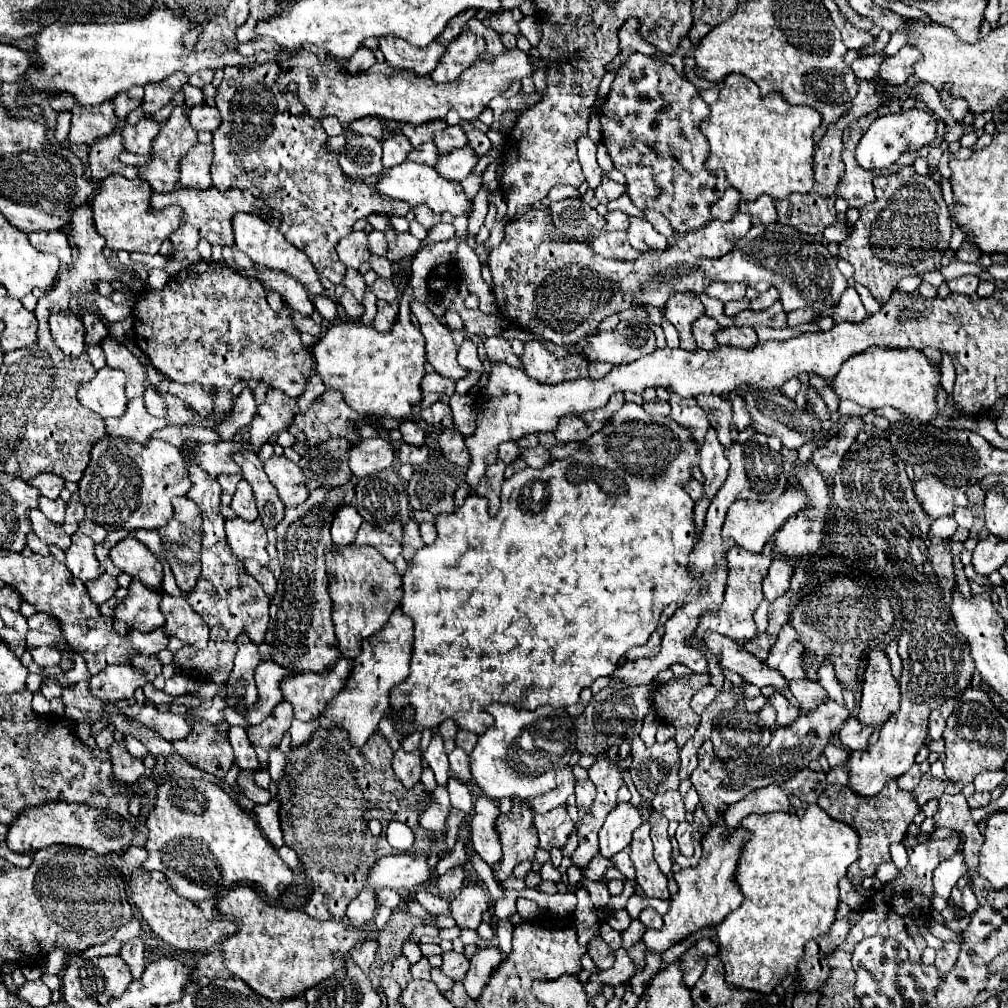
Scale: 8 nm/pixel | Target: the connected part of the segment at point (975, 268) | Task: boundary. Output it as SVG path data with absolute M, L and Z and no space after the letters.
M954 257L948 266L942 268L942 274L945 280L949 280L967 274L978 275L983 270L977 263L964 263Z

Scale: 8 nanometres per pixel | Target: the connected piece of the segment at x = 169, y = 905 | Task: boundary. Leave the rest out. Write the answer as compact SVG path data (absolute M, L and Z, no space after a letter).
M131 848L129 858L121 858L121 874L127 880L129 896L139 908L141 918L149 924L149 928L169 946L177 950L187 950L187 952L207 952L211 946L215 946L223 936L231 936L237 932L237 922L233 920L207 920L197 904L193 904L187 898L181 898L171 884L167 882L163 872L145 872L141 868L141 850Z

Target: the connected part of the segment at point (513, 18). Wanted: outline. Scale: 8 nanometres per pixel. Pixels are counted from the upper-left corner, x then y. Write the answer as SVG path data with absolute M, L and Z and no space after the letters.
M513 8L513 10L501 10L501 12L493 14L489 20L483 20L483 24L487 28L493 28L499 34L510 33L516 36L520 32L519 20L523 20L523 18L525 18L525 14L519 8Z

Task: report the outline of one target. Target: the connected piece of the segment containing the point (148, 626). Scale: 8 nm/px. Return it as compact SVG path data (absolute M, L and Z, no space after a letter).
M135 578L129 586L129 594L119 602L119 606L113 612L117 620L117 630L125 632L125 628L133 626L141 632L151 632L155 628L165 626L165 618L159 610L161 598L161 590L147 588Z

